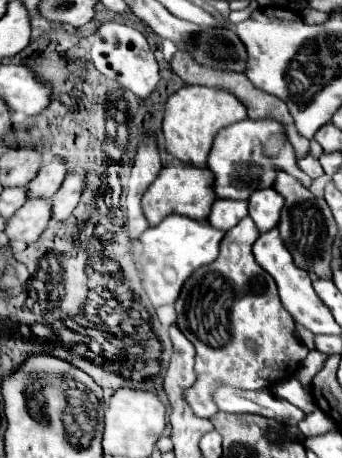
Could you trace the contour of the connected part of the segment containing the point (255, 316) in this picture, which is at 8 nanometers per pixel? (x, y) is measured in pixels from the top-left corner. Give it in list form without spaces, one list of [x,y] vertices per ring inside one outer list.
[[[245,217],[233,229],[229,229],[223,237],[219,257],[215,259],[215,263],[209,263],[207,267],[197,269],[183,285],[181,295],[175,303],[177,325],[197,349],[197,357],[195,357],[197,381],[185,393],[197,417],[211,417],[219,411],[215,407],[215,401],[211,399],[215,387],[221,387],[221,385],[229,385],[237,389],[271,387],[279,381],[295,377],[297,369],[301,367],[303,359],[309,353],[309,349],[295,335],[295,321],[291,319],[291,315],[287,315],[287,309],[281,305],[275,281],[255,263],[251,247],[257,241],[257,237],[259,237],[259,229],[249,217]]]

